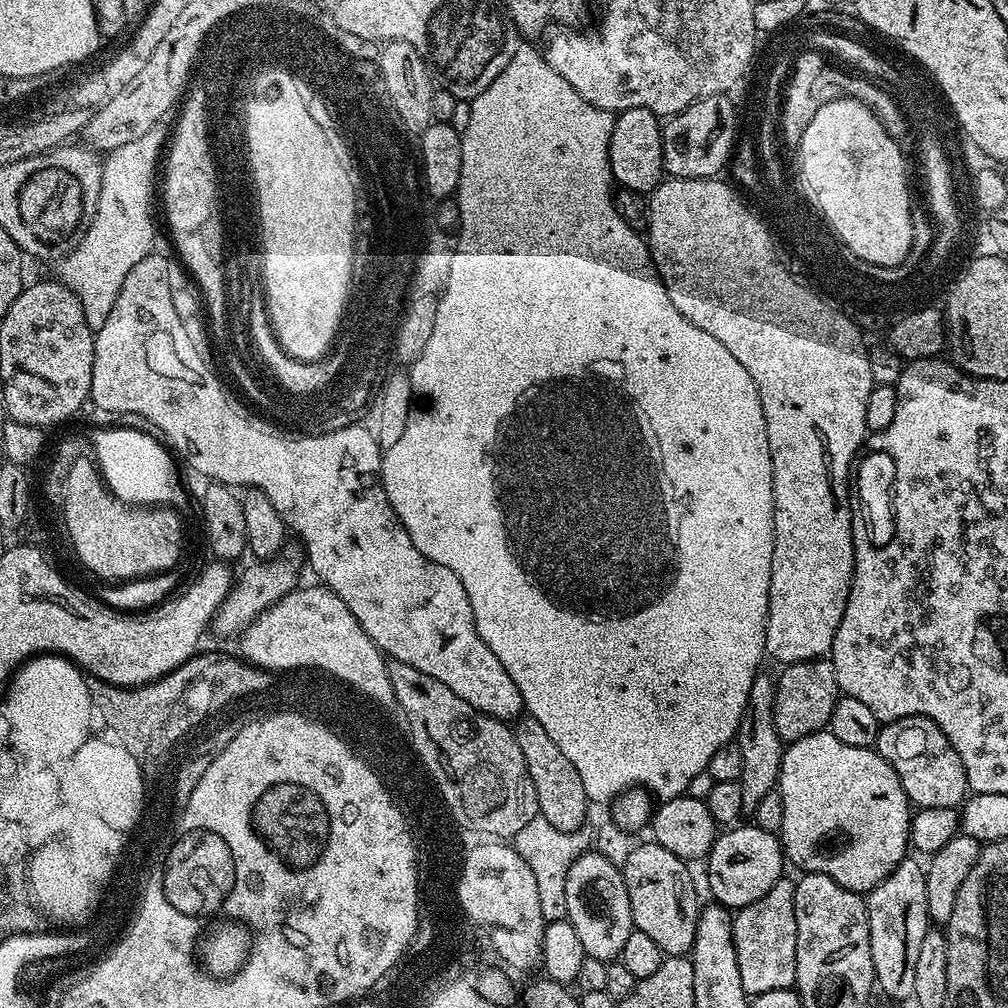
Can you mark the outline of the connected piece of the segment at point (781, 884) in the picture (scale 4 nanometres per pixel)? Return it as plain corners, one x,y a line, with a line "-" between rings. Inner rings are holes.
781,878
750,906
739,909
732,916
732,937
734,950
738,958
738,974
742,974
742,986
749,997
766,994
766,990
782,990
793,987
796,983
796,955
798,954
798,922
794,918
795,883
788,878

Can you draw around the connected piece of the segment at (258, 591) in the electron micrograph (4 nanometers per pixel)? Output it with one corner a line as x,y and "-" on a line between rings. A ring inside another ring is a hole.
285,547
281,555
273,556
263,562
252,562
244,573
235,577
232,589
226,594
222,606
216,612
214,632
220,636
239,637
270,606
274,606
287,592
296,591
300,580
300,564
302,568
302,552
299,547

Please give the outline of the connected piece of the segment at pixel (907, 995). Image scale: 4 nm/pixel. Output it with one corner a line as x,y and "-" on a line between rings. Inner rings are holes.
905,858
877,888
867,893
870,958
874,958
875,987
892,1000
911,1001
918,954
930,929
923,863

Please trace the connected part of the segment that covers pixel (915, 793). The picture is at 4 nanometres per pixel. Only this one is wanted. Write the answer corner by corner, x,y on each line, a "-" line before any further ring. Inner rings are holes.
907,716
901,720
887,721
881,727
874,745
880,756
890,762
902,782
902,790
917,809
947,808
959,809
969,795
966,770
958,750
950,746
946,734
925,716

